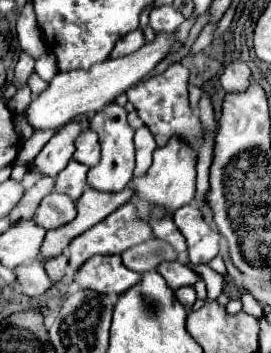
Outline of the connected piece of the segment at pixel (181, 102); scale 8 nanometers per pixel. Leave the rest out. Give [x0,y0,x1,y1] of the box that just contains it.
[127,63,203,147]

